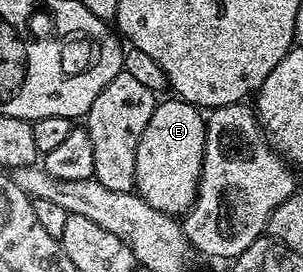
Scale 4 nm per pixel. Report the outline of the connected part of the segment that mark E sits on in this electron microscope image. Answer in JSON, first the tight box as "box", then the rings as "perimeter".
{"box":[135,100,206,215],"perimeter":[[[159,100],[152,111],[152,119],[148,119],[148,127],[144,127],[144,135],[140,135],[140,147],[136,147],[136,183],[135,190],[156,211],[164,211],[171,215],[185,214],[198,193],[198,180],[204,163],[204,143],[206,142],[206,117],[203,110],[187,101]]]}

